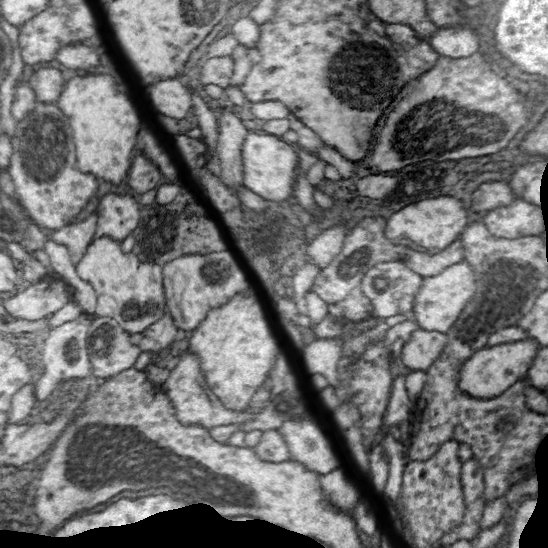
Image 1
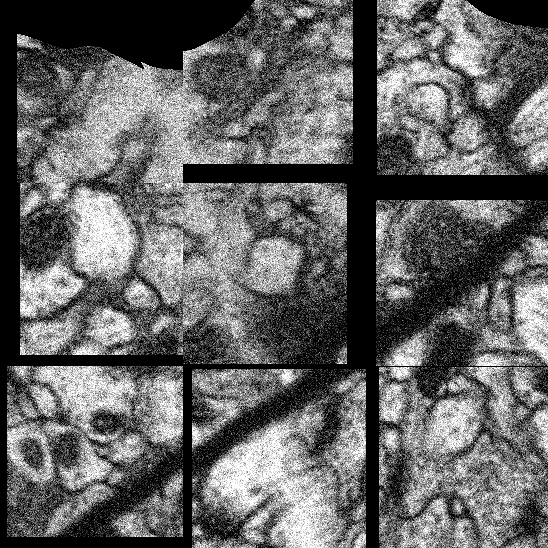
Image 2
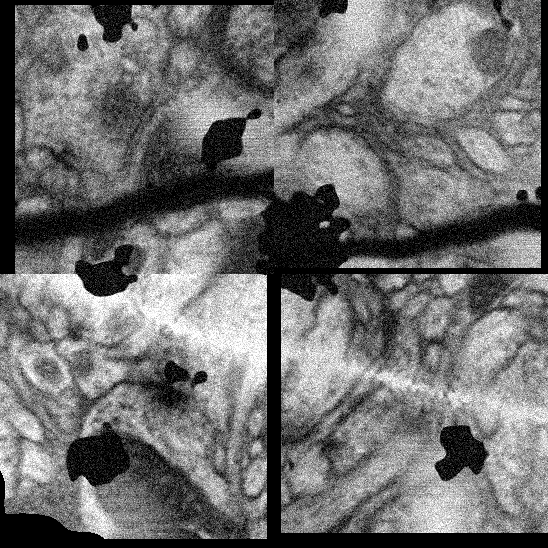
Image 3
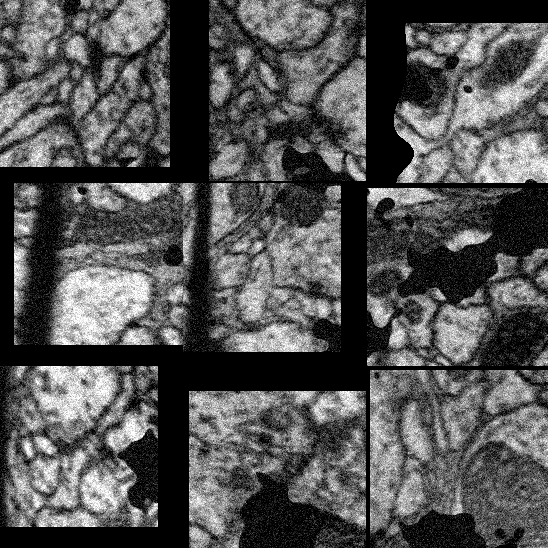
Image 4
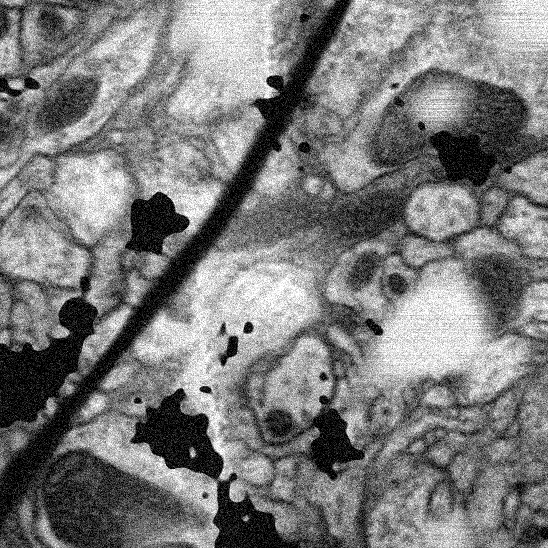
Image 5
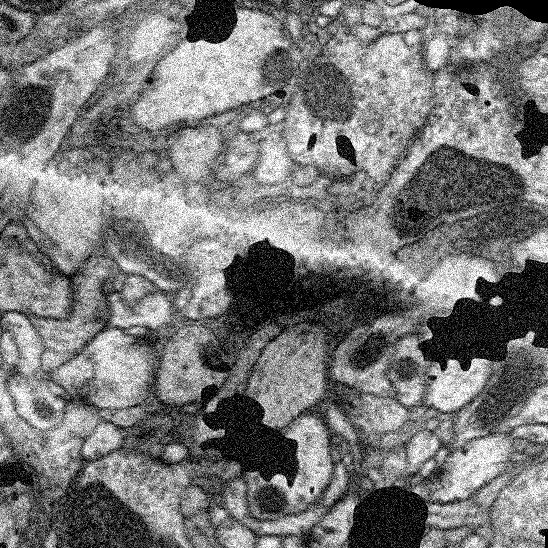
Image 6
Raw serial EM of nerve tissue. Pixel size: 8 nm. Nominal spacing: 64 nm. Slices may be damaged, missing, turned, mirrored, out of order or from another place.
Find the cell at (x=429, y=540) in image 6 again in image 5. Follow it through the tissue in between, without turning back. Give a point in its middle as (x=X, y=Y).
(x=438, y=454)

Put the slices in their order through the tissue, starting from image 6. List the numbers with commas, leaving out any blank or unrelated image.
6, 5, 4, 3, 2, 1

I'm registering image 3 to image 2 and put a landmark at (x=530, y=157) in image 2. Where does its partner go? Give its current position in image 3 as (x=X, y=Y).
(x=258, y=77)

